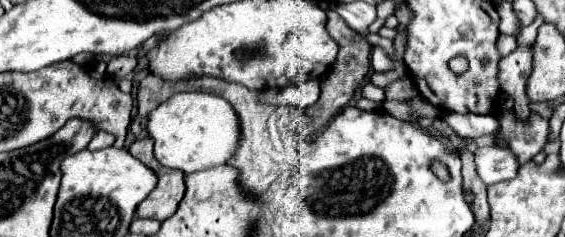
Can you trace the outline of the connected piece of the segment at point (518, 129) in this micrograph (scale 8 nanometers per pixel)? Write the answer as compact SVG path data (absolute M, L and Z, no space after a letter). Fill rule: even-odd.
M505 110L497 140L507 140L507 148L515 152L519 164L525 164L542 151L548 135L549 122L537 112L531 112L531 120L527 120L527 124L519 124L519 120L515 120L515 110Z

